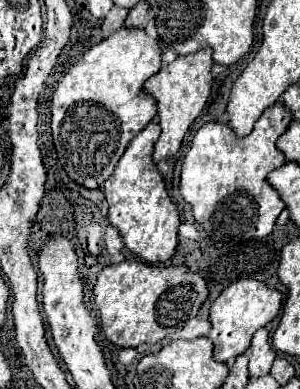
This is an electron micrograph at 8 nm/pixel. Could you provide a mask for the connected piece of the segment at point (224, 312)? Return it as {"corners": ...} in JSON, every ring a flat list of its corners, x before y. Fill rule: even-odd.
{"corners":[[239,279,235,283,231,283,211,303,211,309,209,309,211,331,207,337,213,341,213,359,227,363,229,359,235,359,237,355,245,353,251,343,253,333,277,317,277,313,281,309,281,301,283,301,283,295,277,289,265,285,263,281]]}

